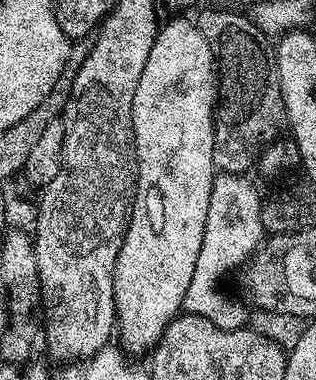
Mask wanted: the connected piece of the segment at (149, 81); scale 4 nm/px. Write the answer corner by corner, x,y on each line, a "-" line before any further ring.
164,23
133,94
139,184
113,282
117,336
128,353
154,348
169,322
183,312
185,290
193,282
197,254
201,254
205,238
205,218
217,175
213,158
216,99
217,65
198,23

